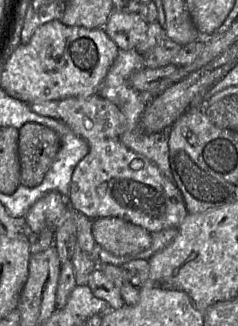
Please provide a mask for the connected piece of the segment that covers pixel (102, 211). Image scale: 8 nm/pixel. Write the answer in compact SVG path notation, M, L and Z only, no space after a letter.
M94 94L88 97L69 97L33 103L30 104L30 108L38 115L63 122L88 143L88 154L76 165L72 173L67 196L67 204L70 208L91 220L102 217L118 218L140 226L149 233L178 228L187 214L180 191L171 180L161 174L152 161L128 149L121 142L121 135L125 131L125 116L114 103Z

